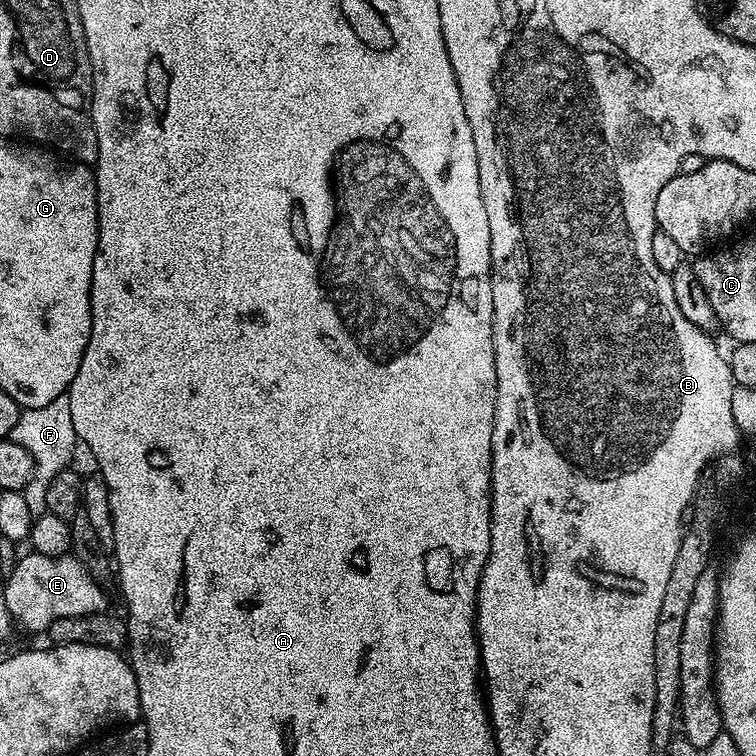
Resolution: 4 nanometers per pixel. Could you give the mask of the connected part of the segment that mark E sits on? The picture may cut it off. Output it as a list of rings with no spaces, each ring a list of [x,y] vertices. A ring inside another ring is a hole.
[[[29,551],[28,556],[21,555],[13,566],[13,572],[3,585],[2,594],[6,598],[8,612],[13,621],[28,632],[47,633],[48,628],[58,618],[78,618],[105,611],[109,606],[104,597],[101,581],[95,580],[77,560],[75,555],[43,556]]]

